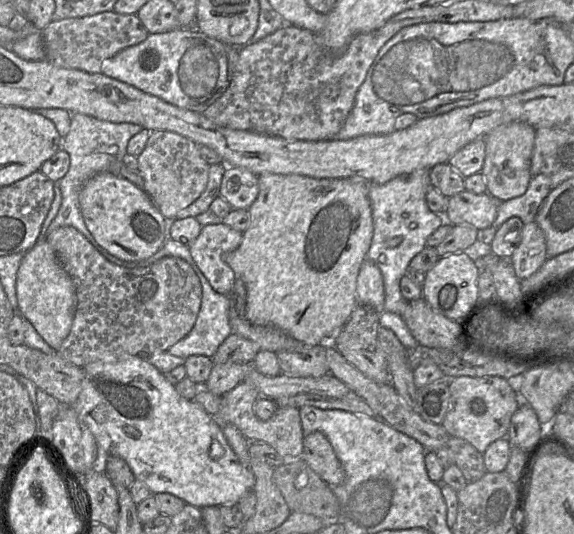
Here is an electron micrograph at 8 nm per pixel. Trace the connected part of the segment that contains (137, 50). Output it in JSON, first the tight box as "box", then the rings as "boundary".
{"box":[101,27,230,113],"boundary":[[[196,27],[149,34],[141,43],[127,47],[105,60],[101,74],[117,79],[177,107],[203,113],[226,90],[230,81],[226,45]]]}

